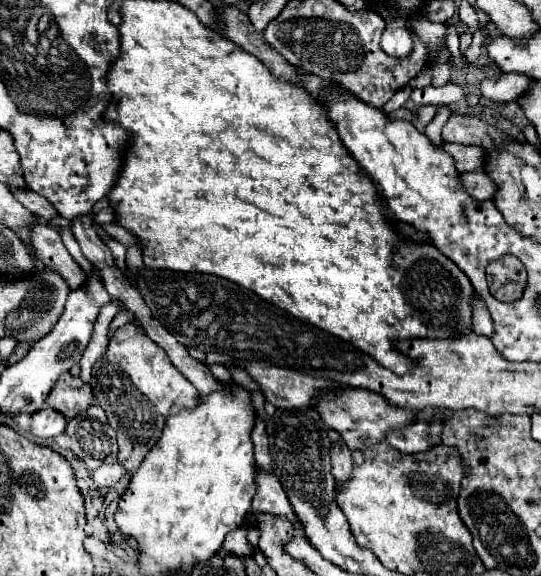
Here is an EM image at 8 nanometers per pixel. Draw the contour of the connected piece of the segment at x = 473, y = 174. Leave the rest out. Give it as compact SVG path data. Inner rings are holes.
M470 171L470 173L458 173L458 179L466 193L470 197L476 197L478 201L492 199L492 193L496 191L496 185L488 181L488 175L484 171Z

